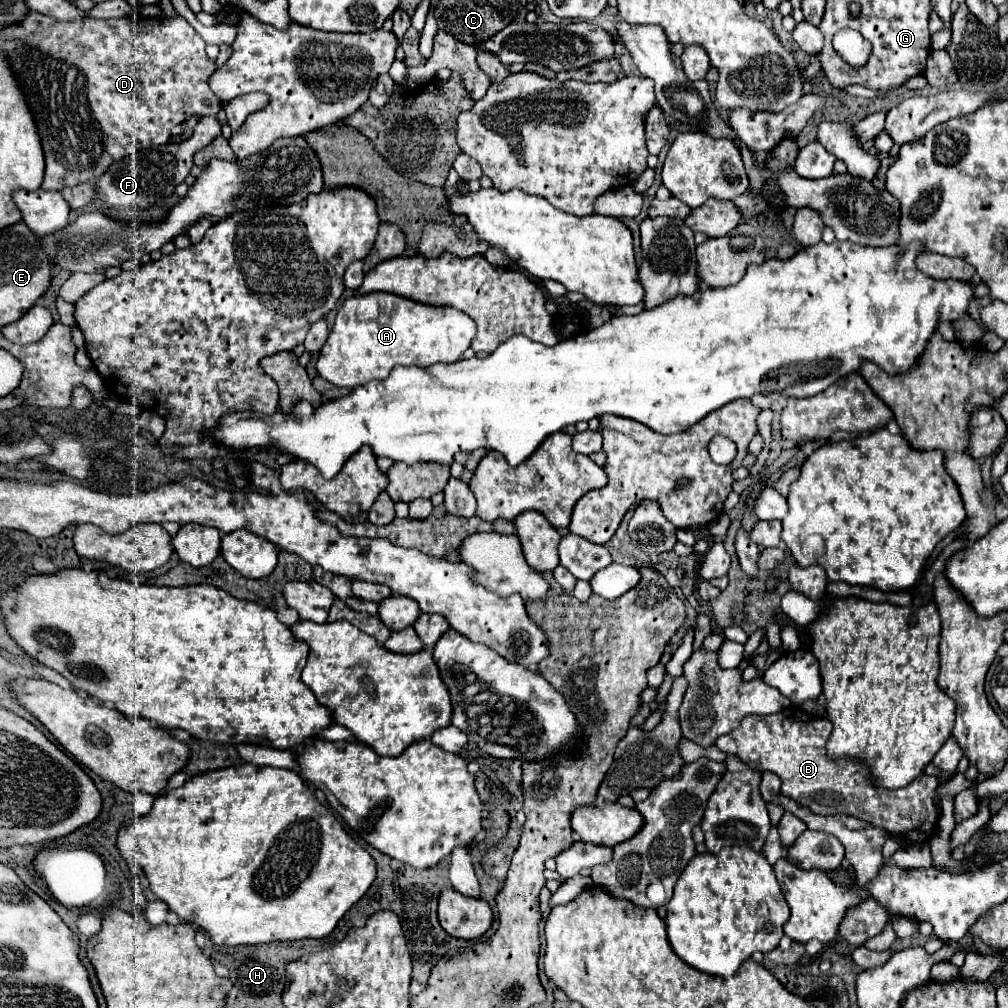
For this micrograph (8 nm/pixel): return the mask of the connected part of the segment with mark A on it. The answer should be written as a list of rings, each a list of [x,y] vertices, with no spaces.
[[[384,292],[356,294],[352,298],[346,298],[342,308],[338,310],[336,324],[324,348],[320,350],[316,370],[322,378],[326,378],[334,386],[356,388],[370,380],[384,380],[394,366],[432,366],[438,362],[452,364],[460,360],[462,352],[470,346],[474,336],[476,336],[476,322],[468,314],[452,306],[428,306],[398,294],[384,294]]]

